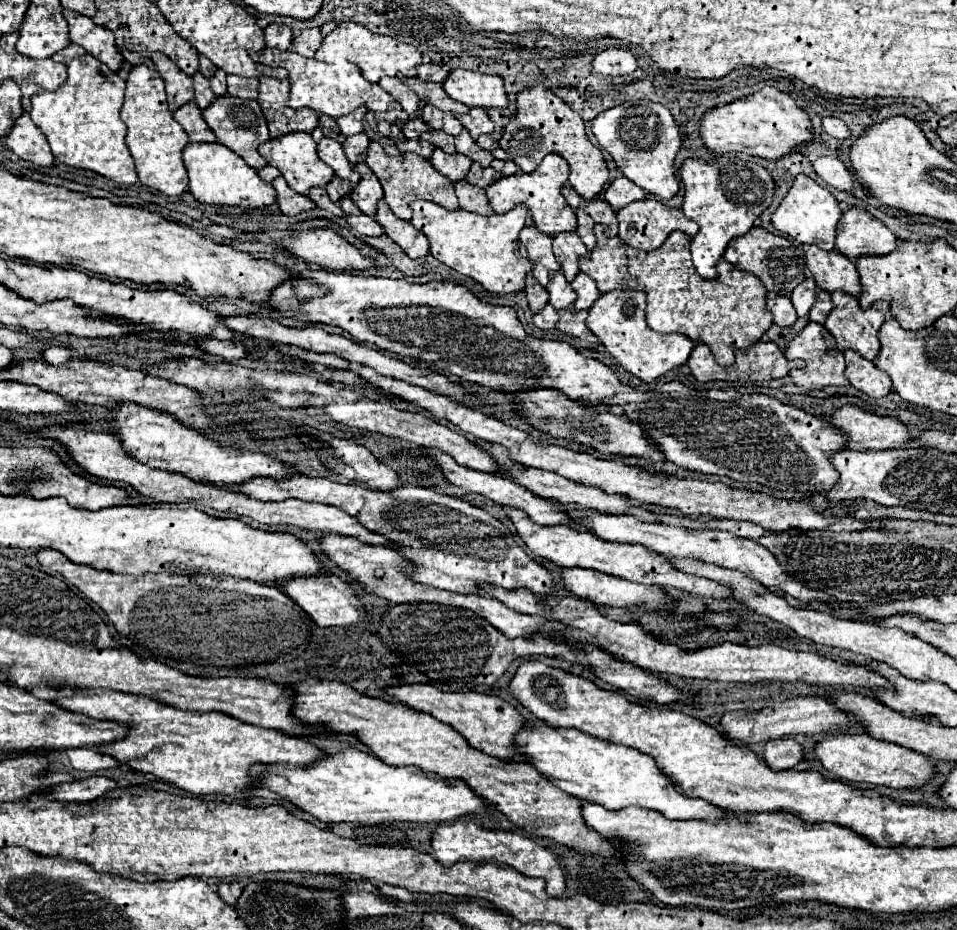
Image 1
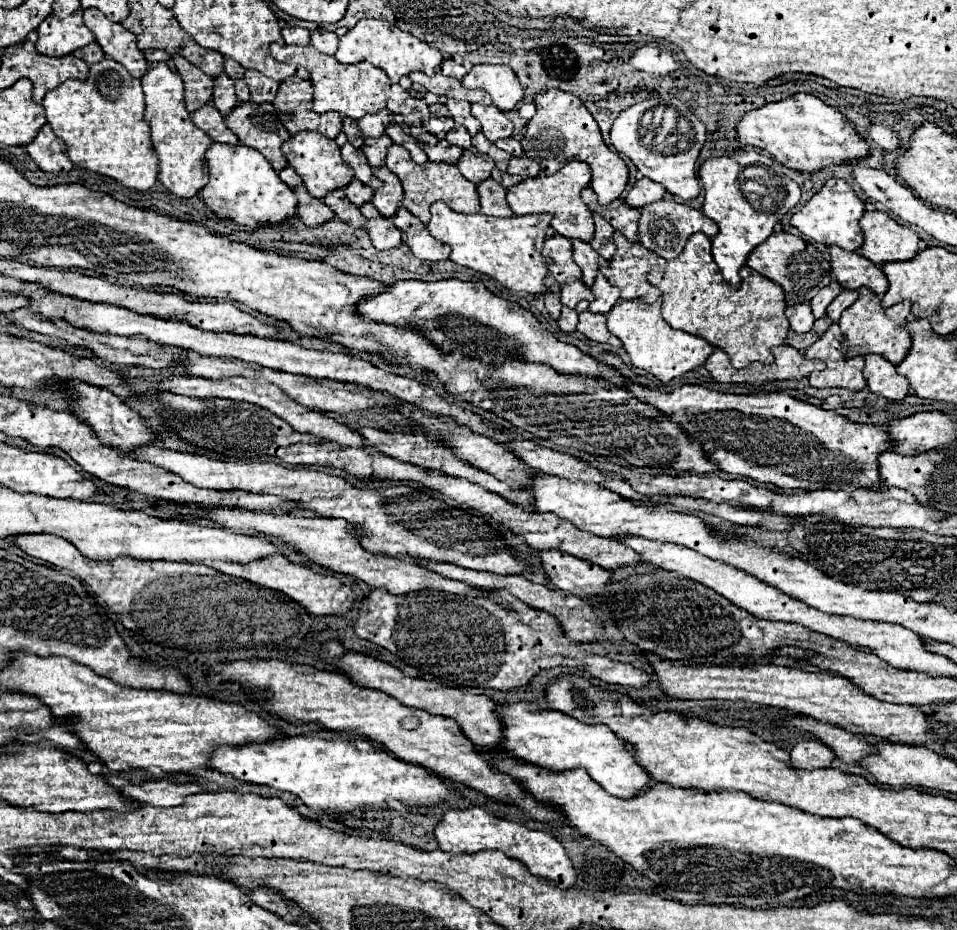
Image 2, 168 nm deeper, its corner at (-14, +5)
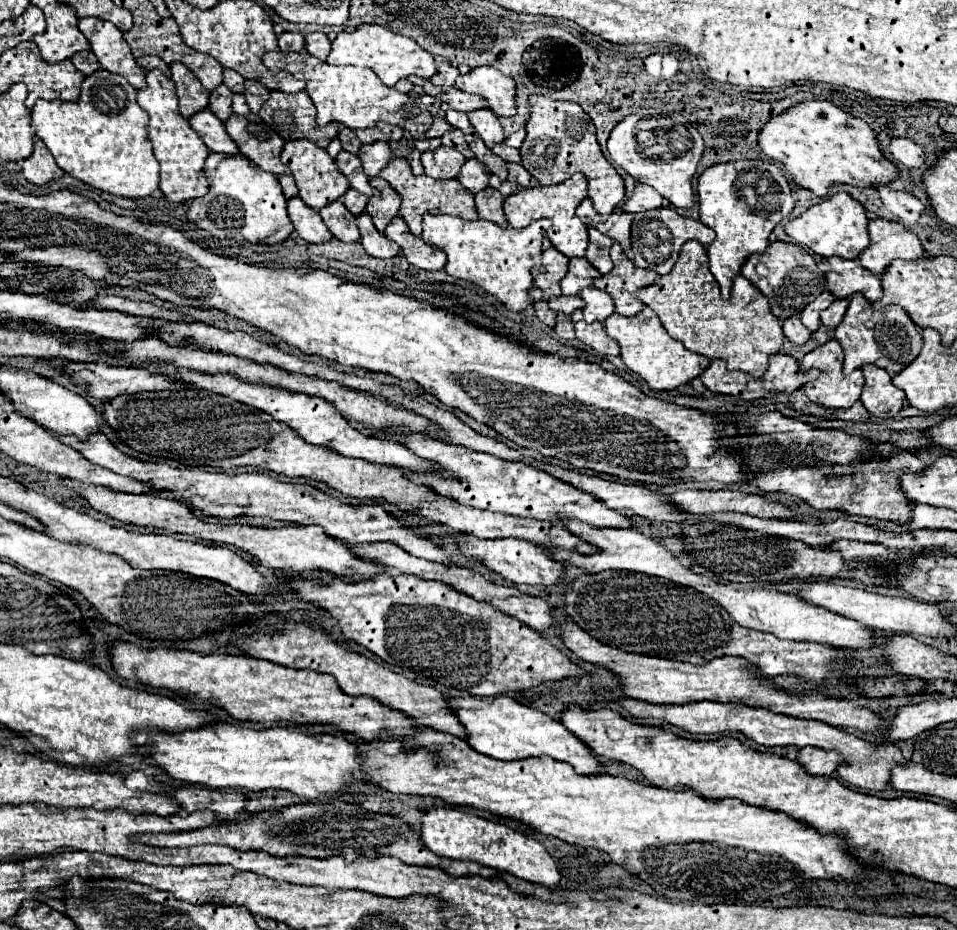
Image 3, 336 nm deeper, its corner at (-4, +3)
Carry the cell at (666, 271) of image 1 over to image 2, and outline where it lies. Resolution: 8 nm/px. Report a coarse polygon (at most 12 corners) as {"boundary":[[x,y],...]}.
{"boundary":[[711,240],[649,272],[671,328],[769,364],[783,288],[749,266],[723,282]]}

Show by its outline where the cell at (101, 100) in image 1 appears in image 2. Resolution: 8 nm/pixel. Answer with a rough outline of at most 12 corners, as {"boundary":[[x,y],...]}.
{"boundary":[[119,62],[47,92],[79,168],[149,190],[141,80]]}

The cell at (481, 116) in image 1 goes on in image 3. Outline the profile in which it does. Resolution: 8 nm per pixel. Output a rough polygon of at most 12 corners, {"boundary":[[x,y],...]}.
{"boundary":[[491,110],[469,116],[487,148],[505,140],[501,122]]}

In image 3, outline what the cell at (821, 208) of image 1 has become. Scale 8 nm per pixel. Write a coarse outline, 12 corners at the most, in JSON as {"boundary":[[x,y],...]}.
{"boundary":[[849,194],[787,222],[795,244],[855,260],[869,246],[867,210]]}

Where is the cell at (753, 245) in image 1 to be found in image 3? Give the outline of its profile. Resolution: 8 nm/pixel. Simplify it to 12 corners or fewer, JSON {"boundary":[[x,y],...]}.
{"boundary":[[773,242],[741,276],[779,320],[799,316],[825,288],[801,246]]}

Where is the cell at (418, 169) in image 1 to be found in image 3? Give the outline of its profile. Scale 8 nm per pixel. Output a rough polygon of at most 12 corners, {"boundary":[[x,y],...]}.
{"boundary":[[405,158],[379,174],[403,198],[399,216],[421,236],[423,214],[477,220],[457,180],[415,176]]}

